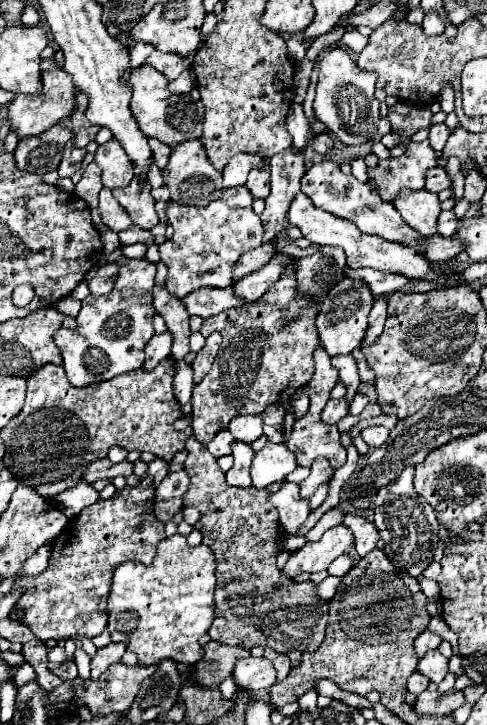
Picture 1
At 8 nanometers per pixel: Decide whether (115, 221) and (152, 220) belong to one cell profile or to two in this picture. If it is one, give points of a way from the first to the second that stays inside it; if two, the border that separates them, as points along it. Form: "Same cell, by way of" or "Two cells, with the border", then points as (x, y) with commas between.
Two cells, with the border (111, 189), (114, 198), (120, 203), (120, 206), (122, 206), (122, 208), (126, 210), (128, 216), (130, 216), (130, 218), (132, 219), (133, 225)

